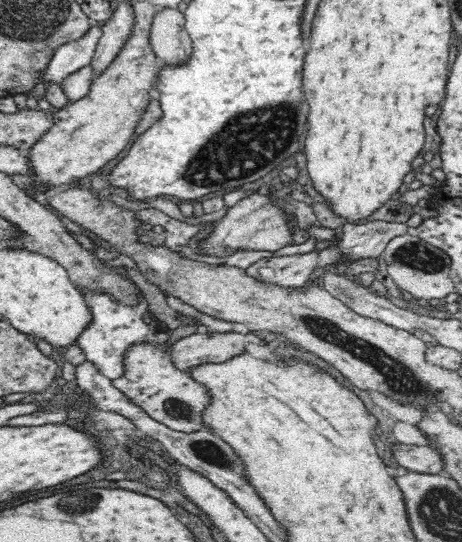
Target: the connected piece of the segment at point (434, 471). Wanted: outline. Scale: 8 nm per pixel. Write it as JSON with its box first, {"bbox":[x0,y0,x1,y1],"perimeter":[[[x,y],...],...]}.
{"bbox":[393,443,444,475],"perimeter":[[[398,443],[393,446],[395,461],[407,470],[416,473],[437,475],[444,469],[444,458],[432,445],[405,445]]]}

